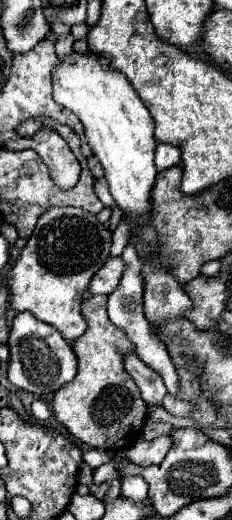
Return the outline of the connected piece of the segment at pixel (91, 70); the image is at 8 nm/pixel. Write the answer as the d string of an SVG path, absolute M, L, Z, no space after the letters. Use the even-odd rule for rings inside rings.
M73 51L67 61L61 61L53 69L53 99L77 115L89 147L105 169L105 179L109 181L117 207L129 215L131 223L137 227L135 233L139 239L151 243L157 235L155 229L147 225L151 189L157 175L153 165L153 153L157 147L153 137L155 123L127 77L115 71L111 59L105 55Z

